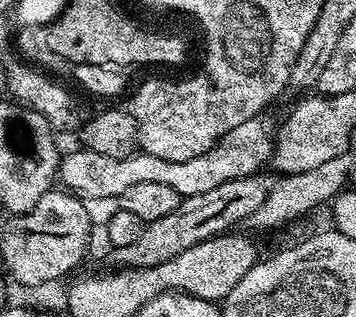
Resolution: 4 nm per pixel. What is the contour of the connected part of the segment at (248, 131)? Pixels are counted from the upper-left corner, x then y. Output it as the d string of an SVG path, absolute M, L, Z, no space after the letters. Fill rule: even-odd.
M265 112L257 113L252 119L244 119L240 127L232 127L228 135L220 138L204 155L196 159L184 159L184 163L172 163L172 159L160 159L157 155L136 152L124 159L111 159L109 155L96 155L96 151L78 147L75 153L61 158L58 177L65 188L80 199L112 199L124 195L128 187L135 183L168 183L172 191L181 197L204 195L204 191L213 191L220 183L232 179L252 177L263 172L262 167L271 162L276 140L276 124Z

